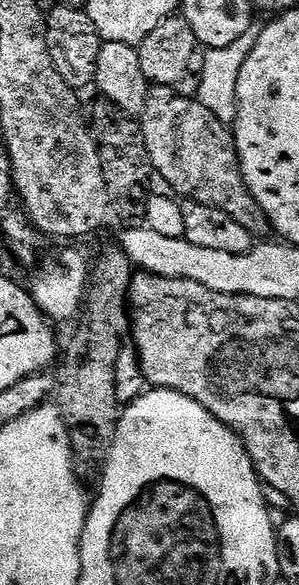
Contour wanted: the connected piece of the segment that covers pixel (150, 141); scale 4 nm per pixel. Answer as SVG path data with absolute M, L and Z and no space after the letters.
M152 85L138 115L140 130L146 139L151 168L184 201L197 201L206 207L226 211L234 223L246 227L253 238L269 236L266 215L250 195L240 170L233 130L218 119L198 99L183 97L161 85Z

